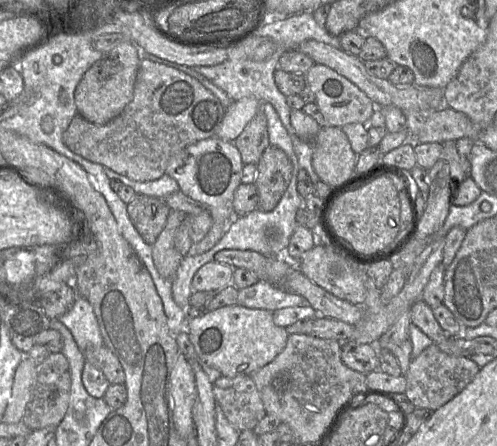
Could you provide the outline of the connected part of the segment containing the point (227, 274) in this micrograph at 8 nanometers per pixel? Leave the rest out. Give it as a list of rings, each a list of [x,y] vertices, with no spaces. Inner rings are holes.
[[[216,261],[205,264],[192,279],[192,293],[201,291],[218,292],[224,289],[232,284],[234,269]]]

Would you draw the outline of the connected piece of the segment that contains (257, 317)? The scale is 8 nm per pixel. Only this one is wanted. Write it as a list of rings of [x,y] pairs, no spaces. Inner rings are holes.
[[[238,304],[221,307],[192,318],[189,320],[188,326],[189,340],[193,344],[198,358],[228,378],[250,376],[271,363],[283,351],[289,337],[285,328],[275,325],[271,311],[250,309]]]

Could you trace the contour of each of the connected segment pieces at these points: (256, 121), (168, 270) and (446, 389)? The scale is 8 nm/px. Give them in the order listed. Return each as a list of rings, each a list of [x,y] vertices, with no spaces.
[[[262,104],[258,113],[246,125],[233,143],[241,155],[244,165],[256,165],[259,162],[265,149],[270,146],[267,119],[262,111]]]
[[[170,210],[164,229],[152,246],[154,265],[159,274],[169,281],[175,278],[177,269],[183,258],[175,248],[174,236],[185,215],[182,211]]]
[[[433,343],[411,361],[405,375],[405,394],[415,408],[436,411],[459,394],[474,379],[480,369],[470,359],[448,355]]]

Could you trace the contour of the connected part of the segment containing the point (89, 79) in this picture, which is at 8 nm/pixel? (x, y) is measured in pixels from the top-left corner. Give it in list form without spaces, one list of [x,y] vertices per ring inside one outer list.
[[[122,41],[103,53],[102,58],[86,71],[75,89],[77,114],[98,126],[120,115],[133,99],[139,65],[138,47],[132,41]]]

